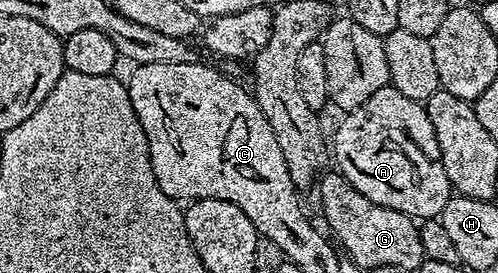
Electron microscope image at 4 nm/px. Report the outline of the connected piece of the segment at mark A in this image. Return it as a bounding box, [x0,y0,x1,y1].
[331,86,451,221]

